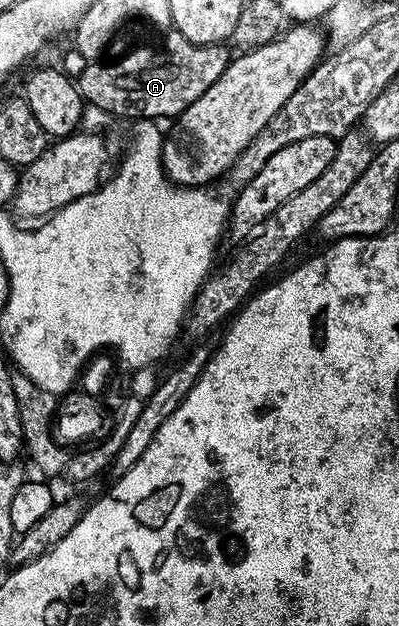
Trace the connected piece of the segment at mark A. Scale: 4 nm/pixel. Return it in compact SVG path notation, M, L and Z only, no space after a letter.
M172 30L170 34L167 51L139 47L121 56L116 63L88 62L85 73L81 73L77 81L84 104L101 109L109 117L120 115L130 121L171 121L189 109L189 105L193 105L193 101L197 101L197 97L201 97L201 93L205 93L221 73L225 73L233 55L224 44L198 47L181 37L179 31Z

